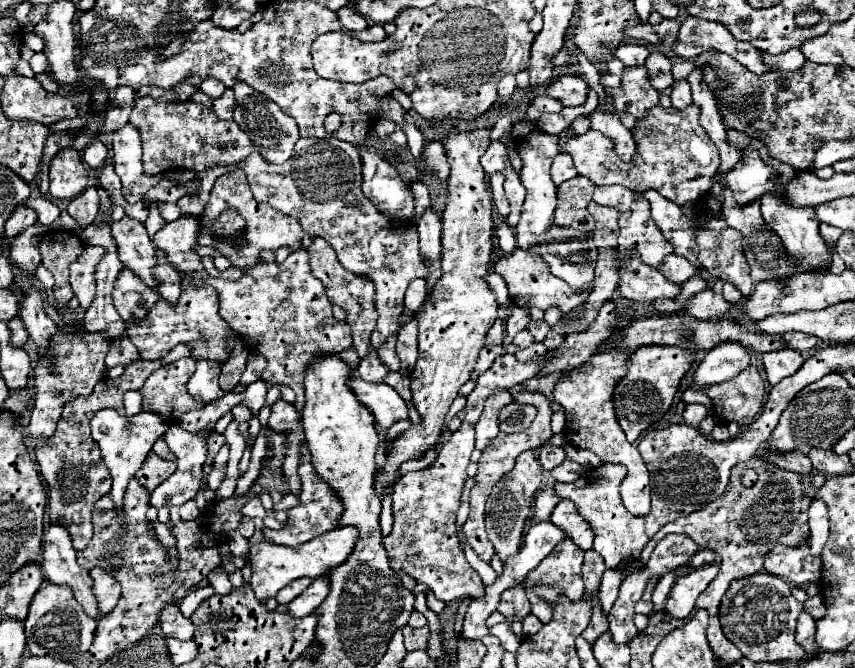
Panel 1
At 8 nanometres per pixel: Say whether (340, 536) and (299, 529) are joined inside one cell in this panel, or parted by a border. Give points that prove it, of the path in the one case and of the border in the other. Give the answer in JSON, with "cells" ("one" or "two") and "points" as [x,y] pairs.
{"cells":"two","points":[[265,538],[272,540],[278,545],[298,546],[306,544],[314,539],[314,537],[322,536],[324,533],[330,532],[330,529],[338,526]]}

